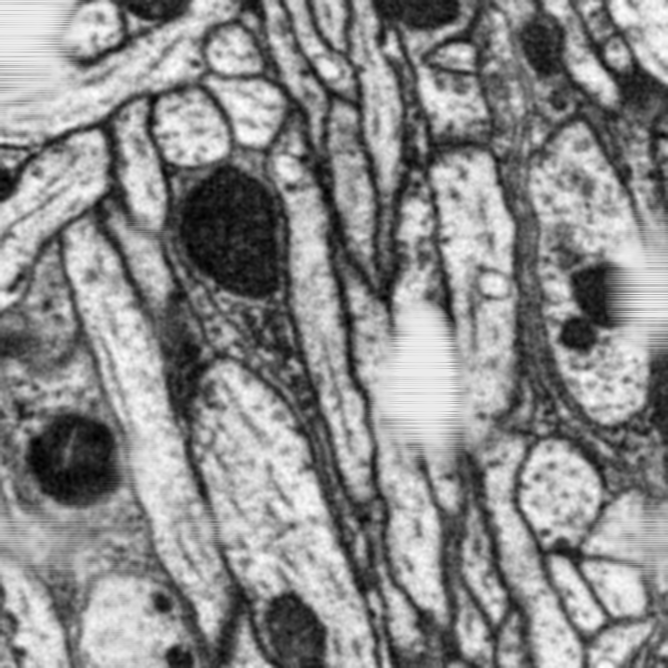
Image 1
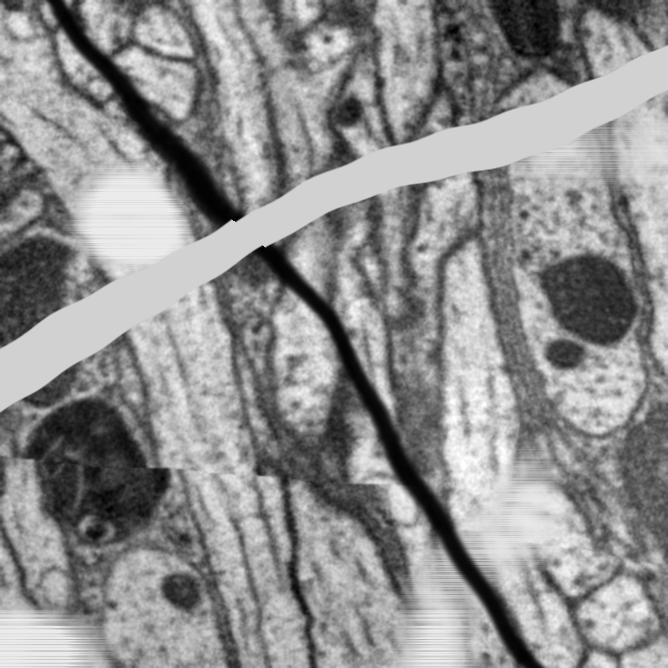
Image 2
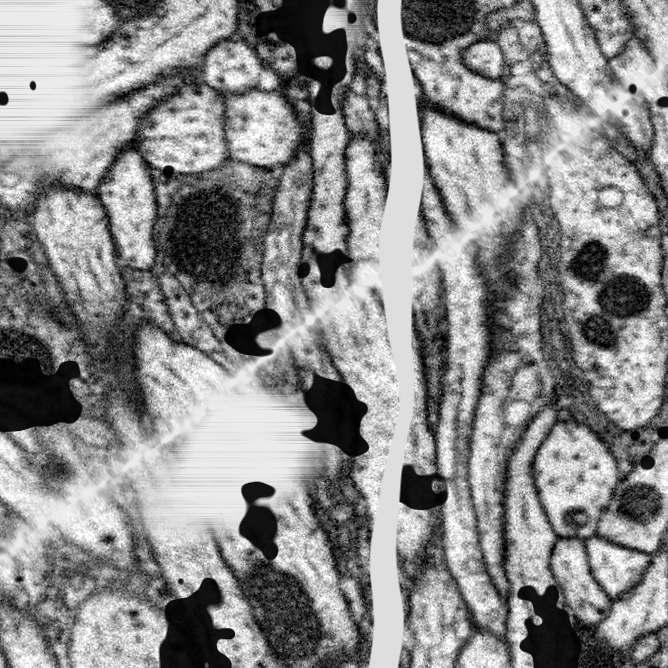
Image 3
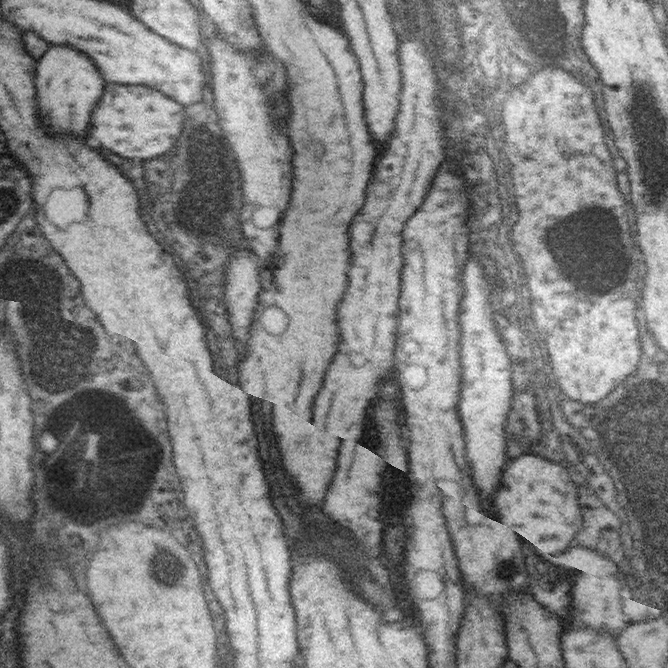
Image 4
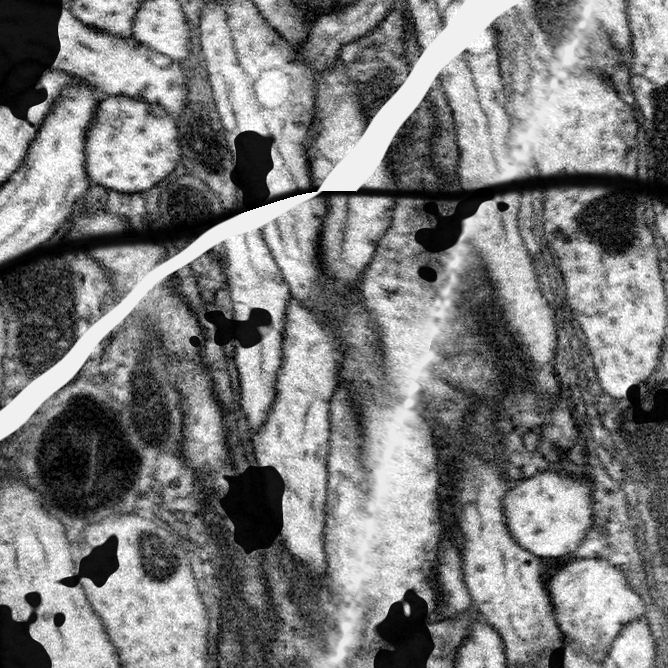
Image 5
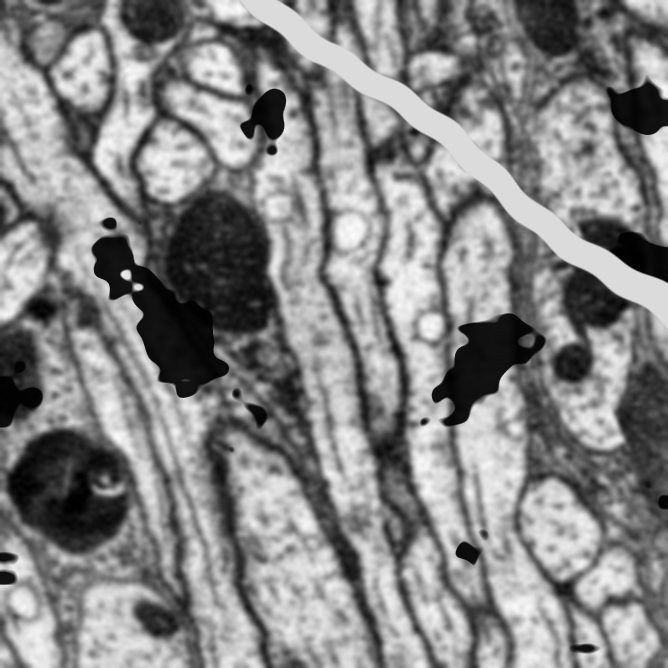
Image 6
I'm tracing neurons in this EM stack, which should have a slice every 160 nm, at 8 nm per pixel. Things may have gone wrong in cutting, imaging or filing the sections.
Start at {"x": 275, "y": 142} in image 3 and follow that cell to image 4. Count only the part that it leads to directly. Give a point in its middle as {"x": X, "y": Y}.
{"x": 125, "y": 51}

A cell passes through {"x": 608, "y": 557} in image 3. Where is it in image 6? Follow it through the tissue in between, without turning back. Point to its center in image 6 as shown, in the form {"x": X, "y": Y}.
{"x": 634, "y": 641}

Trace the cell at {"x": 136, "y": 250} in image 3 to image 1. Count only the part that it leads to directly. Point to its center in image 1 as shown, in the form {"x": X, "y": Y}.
{"x": 139, "y": 170}

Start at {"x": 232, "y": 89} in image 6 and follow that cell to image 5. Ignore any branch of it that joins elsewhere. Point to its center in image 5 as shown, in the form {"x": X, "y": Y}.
{"x": 160, "y": 23}

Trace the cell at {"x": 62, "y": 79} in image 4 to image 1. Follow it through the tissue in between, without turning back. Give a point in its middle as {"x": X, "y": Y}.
{"x": 97, "y": 26}

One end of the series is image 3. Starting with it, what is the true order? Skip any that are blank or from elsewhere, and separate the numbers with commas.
3, 1, 6, 2, 4, 5

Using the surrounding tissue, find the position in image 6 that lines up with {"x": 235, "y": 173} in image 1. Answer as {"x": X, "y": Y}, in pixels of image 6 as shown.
{"x": 224, "y": 212}

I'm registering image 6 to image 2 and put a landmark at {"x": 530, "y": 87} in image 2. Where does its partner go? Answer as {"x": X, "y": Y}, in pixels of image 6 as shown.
{"x": 559, "y": 80}

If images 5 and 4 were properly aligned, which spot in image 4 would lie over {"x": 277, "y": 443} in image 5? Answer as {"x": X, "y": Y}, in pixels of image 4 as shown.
{"x": 294, "y": 452}

